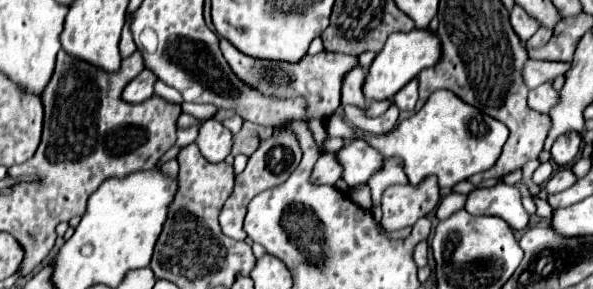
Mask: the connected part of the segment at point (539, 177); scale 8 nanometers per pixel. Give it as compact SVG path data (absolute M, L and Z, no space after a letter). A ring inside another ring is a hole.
M550 162L541 163L532 175L532 180L535 184L543 184L546 182L553 172Z

